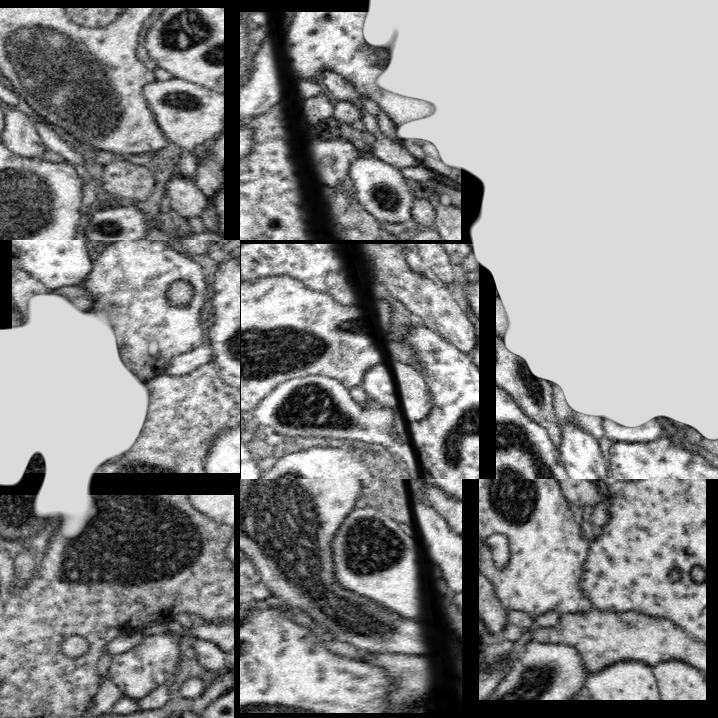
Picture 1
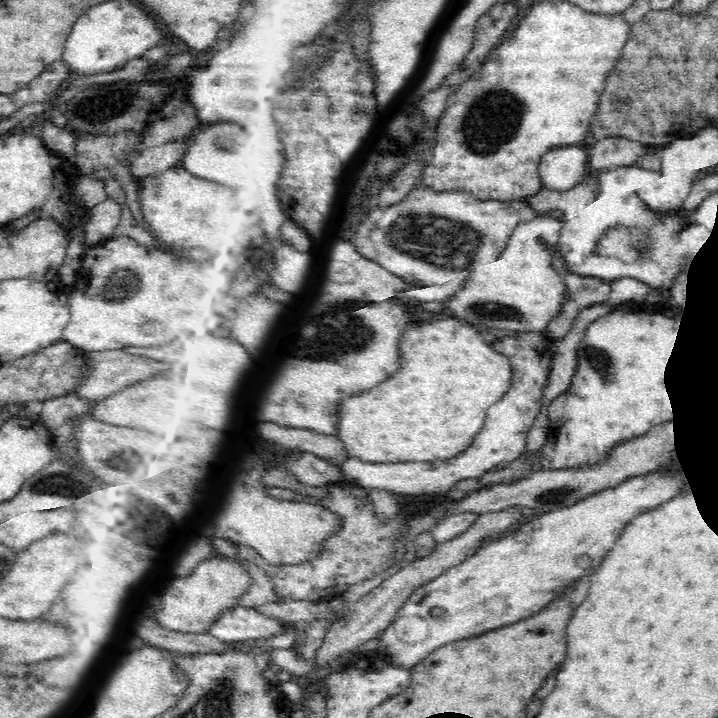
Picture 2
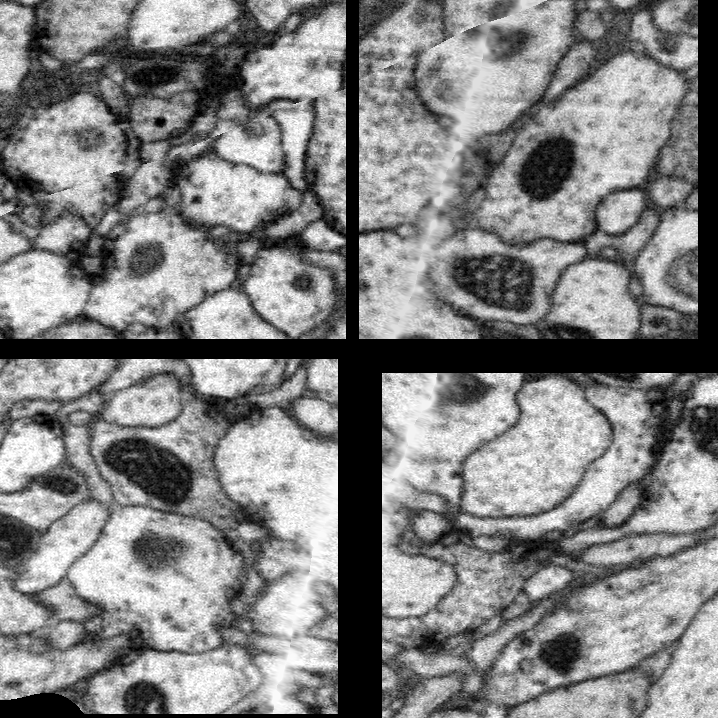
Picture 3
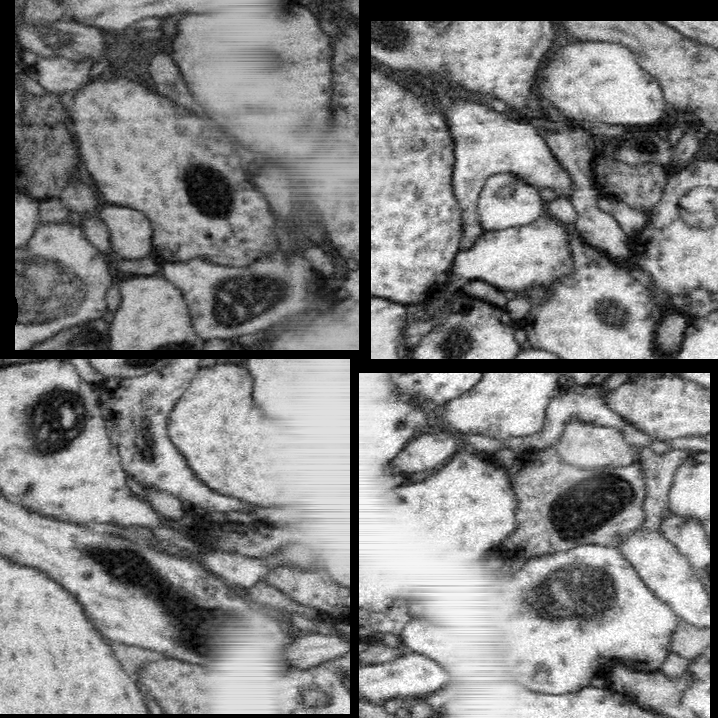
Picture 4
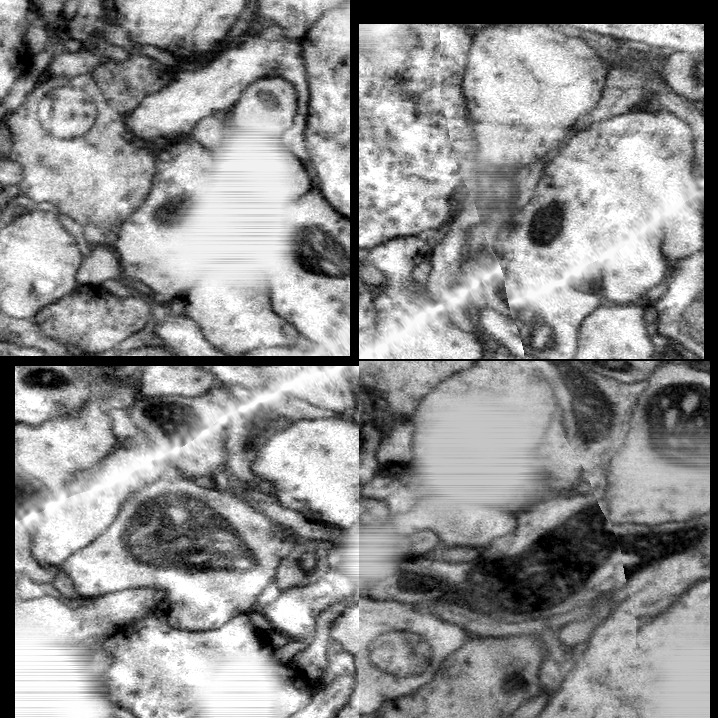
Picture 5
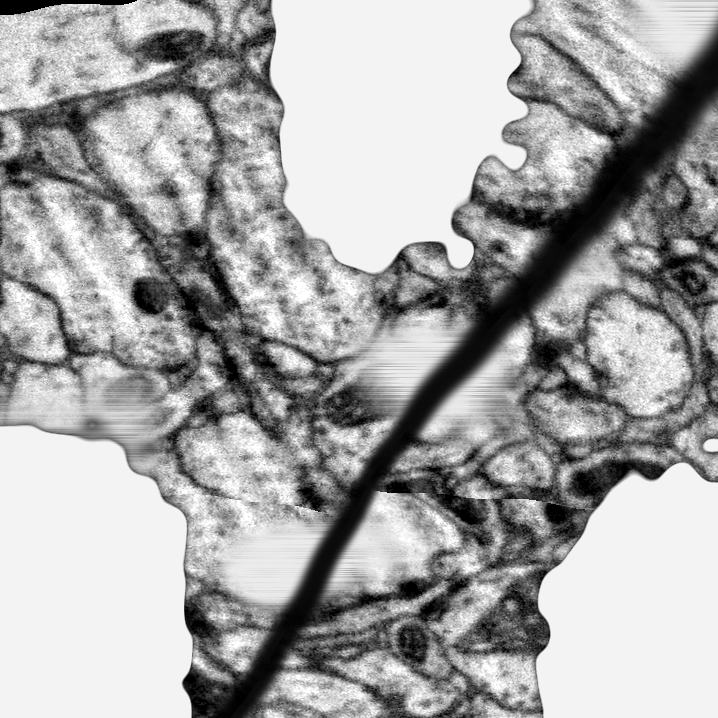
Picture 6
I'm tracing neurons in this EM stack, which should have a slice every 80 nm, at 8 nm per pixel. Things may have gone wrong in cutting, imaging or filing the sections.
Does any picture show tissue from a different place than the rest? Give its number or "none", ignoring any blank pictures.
1

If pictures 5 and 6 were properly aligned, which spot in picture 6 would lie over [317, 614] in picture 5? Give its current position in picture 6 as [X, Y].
[406, 691]

